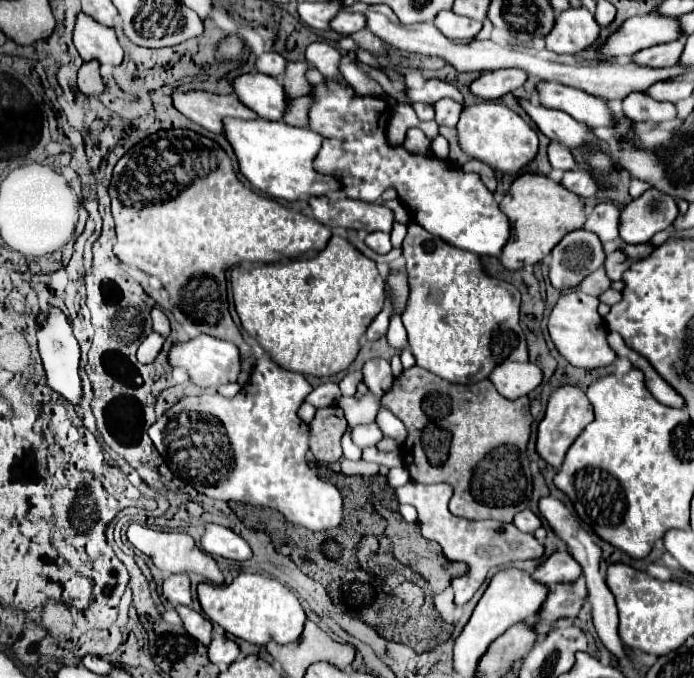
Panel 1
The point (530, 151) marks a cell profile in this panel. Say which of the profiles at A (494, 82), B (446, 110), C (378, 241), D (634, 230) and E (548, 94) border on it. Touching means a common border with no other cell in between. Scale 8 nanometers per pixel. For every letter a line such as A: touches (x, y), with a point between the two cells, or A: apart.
A: touches (488, 100)
B: touches (459, 116)
C: apart
D: apart
E: apart

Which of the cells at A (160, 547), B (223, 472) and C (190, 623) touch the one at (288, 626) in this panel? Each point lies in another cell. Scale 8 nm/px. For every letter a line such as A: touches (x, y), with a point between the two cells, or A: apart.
A: touches (213, 582)
B: apart
C: touches (208, 619)

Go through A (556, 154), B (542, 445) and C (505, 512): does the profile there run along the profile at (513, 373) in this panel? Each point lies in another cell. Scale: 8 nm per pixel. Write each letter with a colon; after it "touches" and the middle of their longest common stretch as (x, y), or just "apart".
A: apart
B: apart
C: touches (501, 394)

